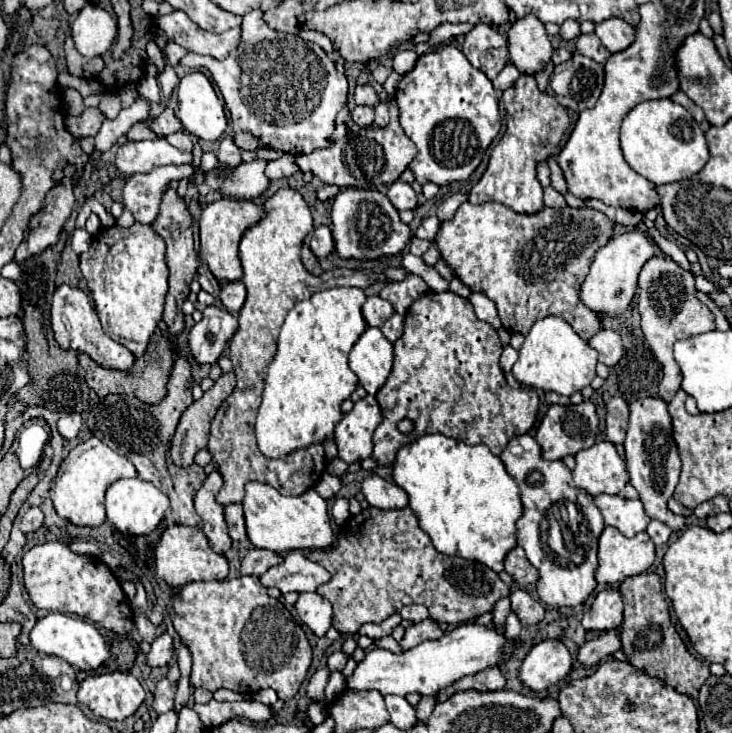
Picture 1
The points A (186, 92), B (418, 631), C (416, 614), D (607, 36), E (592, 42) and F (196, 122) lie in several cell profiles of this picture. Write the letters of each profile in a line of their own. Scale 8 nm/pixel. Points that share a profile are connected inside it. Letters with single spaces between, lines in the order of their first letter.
A F
B
C
D
E

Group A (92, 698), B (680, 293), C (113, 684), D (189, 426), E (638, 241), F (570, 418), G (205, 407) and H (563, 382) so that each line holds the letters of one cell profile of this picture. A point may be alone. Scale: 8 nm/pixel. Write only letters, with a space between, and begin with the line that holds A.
A C
B
D G
E
F
H

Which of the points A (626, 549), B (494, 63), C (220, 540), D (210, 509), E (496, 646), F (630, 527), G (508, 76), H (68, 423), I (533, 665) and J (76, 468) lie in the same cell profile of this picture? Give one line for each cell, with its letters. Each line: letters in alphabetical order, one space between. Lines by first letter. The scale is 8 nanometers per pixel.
A
B
C D
E
F
G
H
I
J

